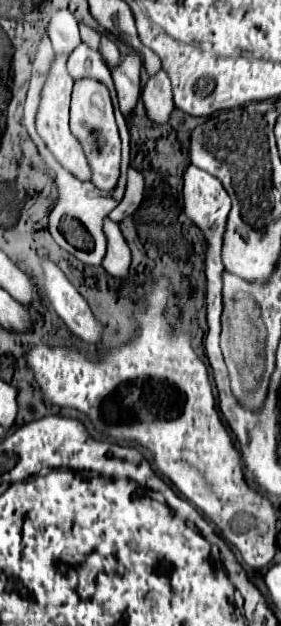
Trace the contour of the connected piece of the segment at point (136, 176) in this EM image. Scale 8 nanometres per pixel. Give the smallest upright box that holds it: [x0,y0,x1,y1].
[108,168,144,222]

